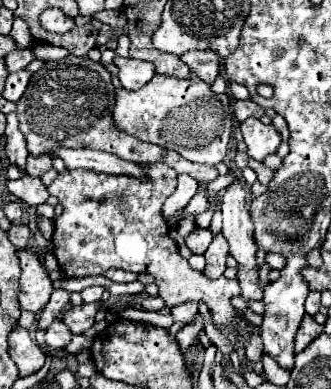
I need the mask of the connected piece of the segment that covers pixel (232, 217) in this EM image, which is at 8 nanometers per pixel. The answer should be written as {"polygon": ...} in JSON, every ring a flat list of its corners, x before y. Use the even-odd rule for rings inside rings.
{"polygon":[[233,179,233,183,227,187,225,197,221,199,221,211,223,211,223,237,229,241,229,253,239,261,239,285,241,285,241,297,251,301,251,299,263,299,263,289,257,285,259,271,255,263,255,253,257,247,253,243,253,223,249,219,247,207,245,207,245,189,241,185,241,179]]}

